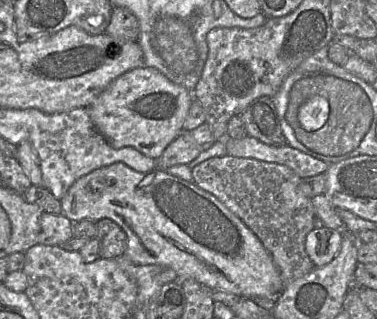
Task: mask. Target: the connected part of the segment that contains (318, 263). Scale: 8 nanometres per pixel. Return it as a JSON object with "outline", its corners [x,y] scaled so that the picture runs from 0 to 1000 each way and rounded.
{"outline":[[[865,712],[830,715],[812,740],[809,784],[833,837],[854,837],[894,803],[905,765],[905,724]]]}

